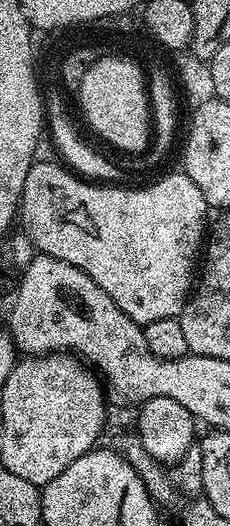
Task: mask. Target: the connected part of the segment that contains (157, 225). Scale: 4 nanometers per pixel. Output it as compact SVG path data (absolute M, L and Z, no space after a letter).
M58 160L36 161L29 167L29 175L25 175L17 217L20 222L23 220L22 232L42 256L61 259L85 271L85 275L89 275L89 279L93 279L93 283L97 283L97 287L101 287L129 319L145 326L157 319L178 318L192 292L197 262L205 245L205 230L209 225L209 206L201 191L197 191L197 183L193 183L186 172L178 172L144 189L117 187L111 193L102 184L80 179Z

